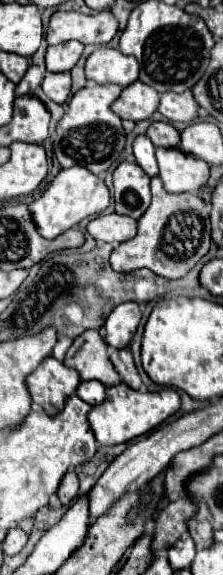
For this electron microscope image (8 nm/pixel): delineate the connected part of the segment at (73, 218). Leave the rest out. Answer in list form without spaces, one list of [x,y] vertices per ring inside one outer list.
[[[70,167],[70,169],[62,169],[48,185],[48,189],[42,193],[42,197],[30,203],[30,213],[38,233],[46,239],[54,239],[66,229],[78,225],[82,219],[102,213],[108,207],[108,203],[110,203],[108,187],[98,175],[90,173],[84,167]]]

